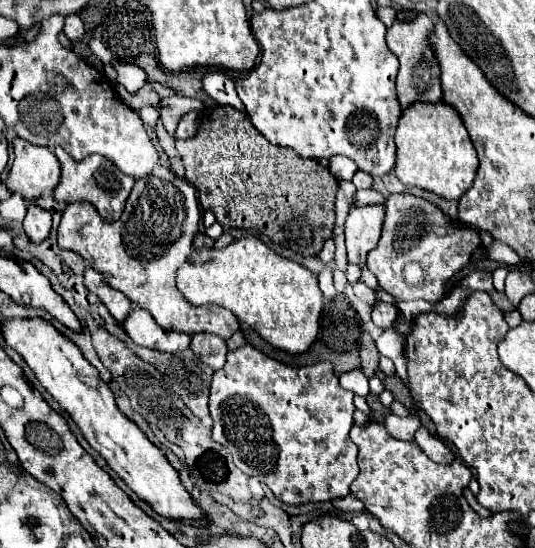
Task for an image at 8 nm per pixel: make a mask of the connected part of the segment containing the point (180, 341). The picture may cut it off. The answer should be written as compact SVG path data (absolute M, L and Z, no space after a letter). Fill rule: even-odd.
M135 306L129 314L129 318L125 318L125 322L121 322L121 326L125 328L125 332L129 334L129 338L145 348L151 350L159 350L159 352L179 352L179 350L187 350L191 346L191 336L189 334L177 334L173 330L165 330L161 328L153 316Z

